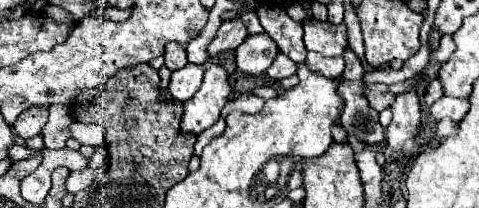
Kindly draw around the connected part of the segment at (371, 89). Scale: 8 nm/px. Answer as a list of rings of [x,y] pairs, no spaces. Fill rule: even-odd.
[[[374,83],[374,85],[368,85],[366,87],[366,99],[370,101],[370,105],[376,109],[376,111],[384,111],[388,107],[392,107],[396,95],[386,87],[386,85],[380,85],[380,83]]]

